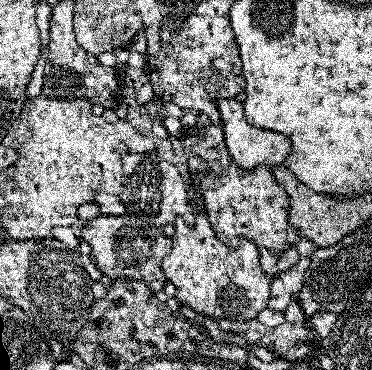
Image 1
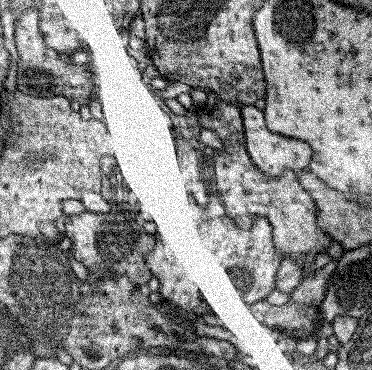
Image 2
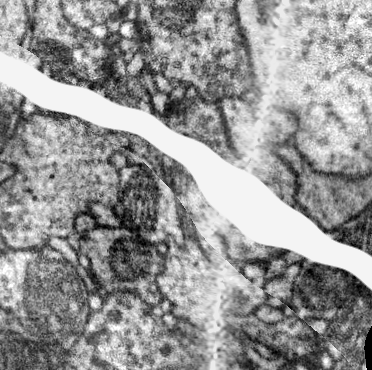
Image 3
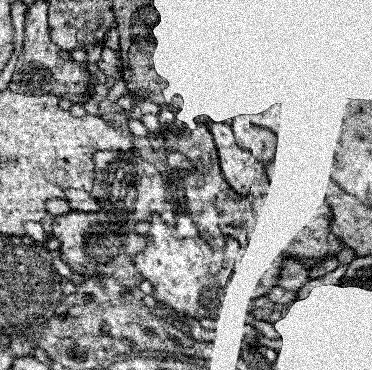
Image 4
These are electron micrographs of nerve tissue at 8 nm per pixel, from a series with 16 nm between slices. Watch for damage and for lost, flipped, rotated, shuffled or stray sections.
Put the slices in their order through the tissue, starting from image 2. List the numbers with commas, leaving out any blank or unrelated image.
2, 4, 1, 3

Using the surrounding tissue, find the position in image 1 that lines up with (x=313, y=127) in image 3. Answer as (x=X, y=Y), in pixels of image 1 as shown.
(x=306, y=149)

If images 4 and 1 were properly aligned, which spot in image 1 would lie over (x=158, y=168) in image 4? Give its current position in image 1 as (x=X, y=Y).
(x=179, y=171)

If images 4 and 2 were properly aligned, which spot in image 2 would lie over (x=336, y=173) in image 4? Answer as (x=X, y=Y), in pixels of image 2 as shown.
(x=318, y=169)

